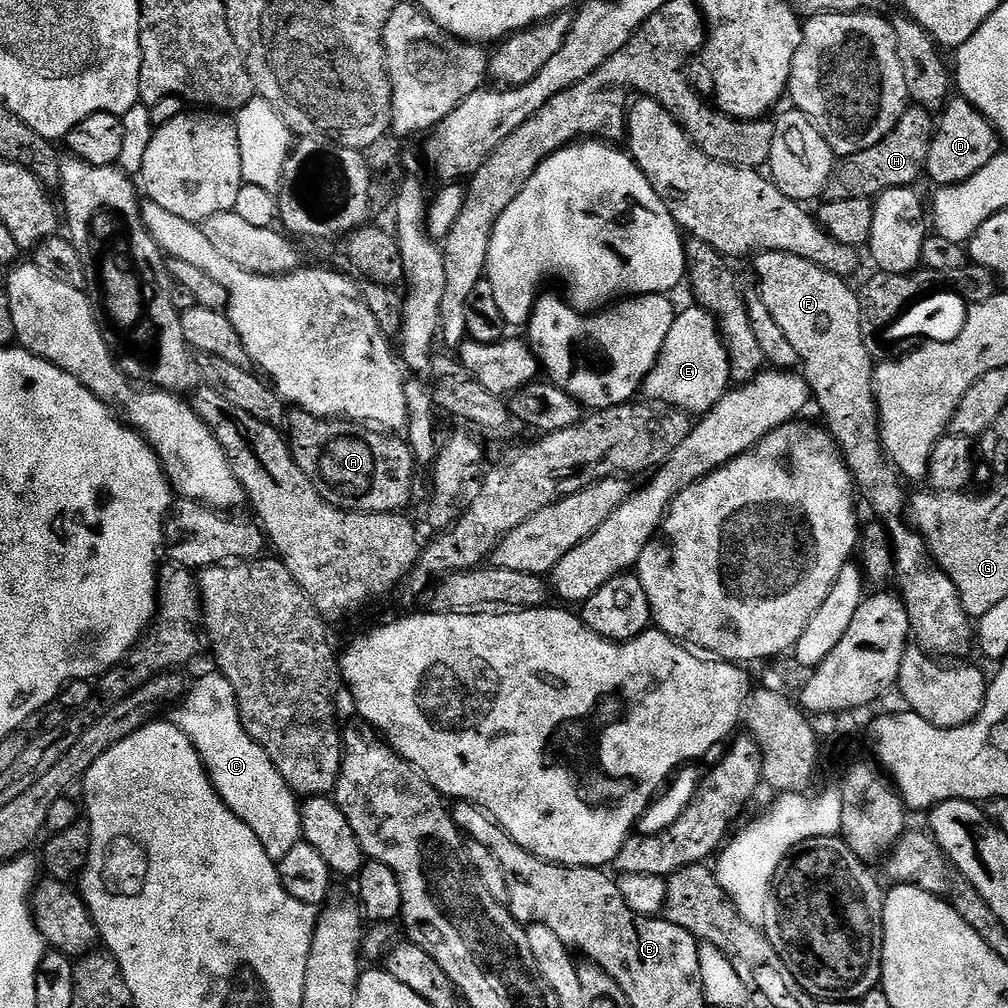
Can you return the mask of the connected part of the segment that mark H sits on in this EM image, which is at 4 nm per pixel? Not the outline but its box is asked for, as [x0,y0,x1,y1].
[827,107,933,199]

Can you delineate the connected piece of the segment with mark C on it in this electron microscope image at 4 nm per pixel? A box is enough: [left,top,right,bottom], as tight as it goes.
[174,674,302,862]

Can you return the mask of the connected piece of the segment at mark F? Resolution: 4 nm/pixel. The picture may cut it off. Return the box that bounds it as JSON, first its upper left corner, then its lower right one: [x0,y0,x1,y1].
[755,252,974,662]

